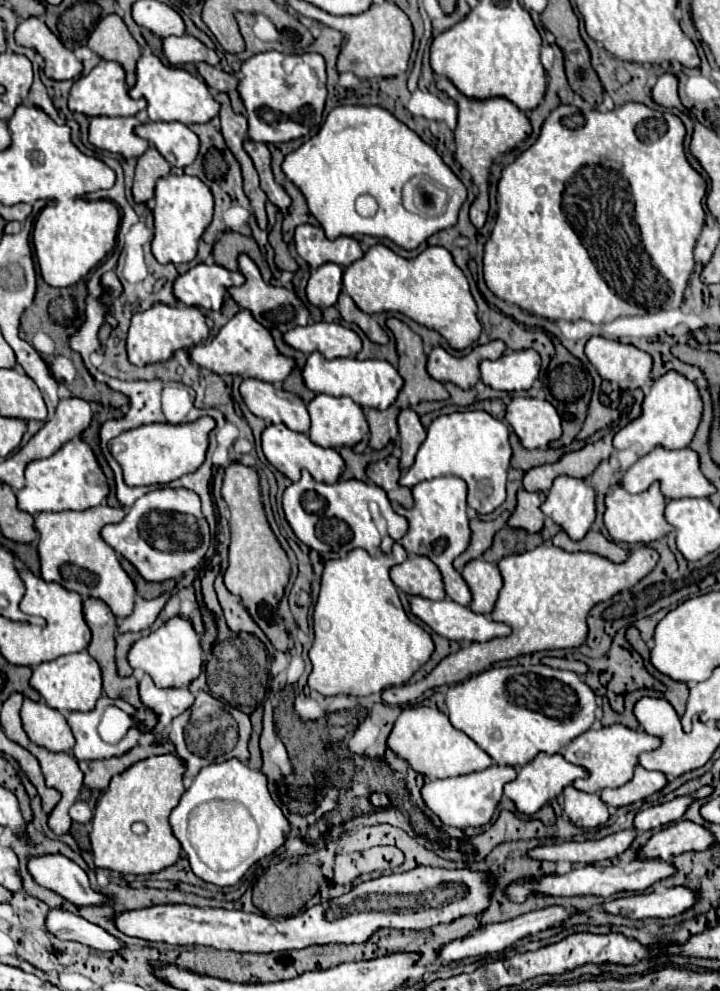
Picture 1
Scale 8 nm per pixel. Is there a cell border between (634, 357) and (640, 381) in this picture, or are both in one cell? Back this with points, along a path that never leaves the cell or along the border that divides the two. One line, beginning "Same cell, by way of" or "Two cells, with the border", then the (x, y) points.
Same cell, by way of (634, 369)

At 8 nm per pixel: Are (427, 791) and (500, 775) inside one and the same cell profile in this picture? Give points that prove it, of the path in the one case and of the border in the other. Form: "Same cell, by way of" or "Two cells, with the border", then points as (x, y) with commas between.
Same cell, by way of (463, 786)

